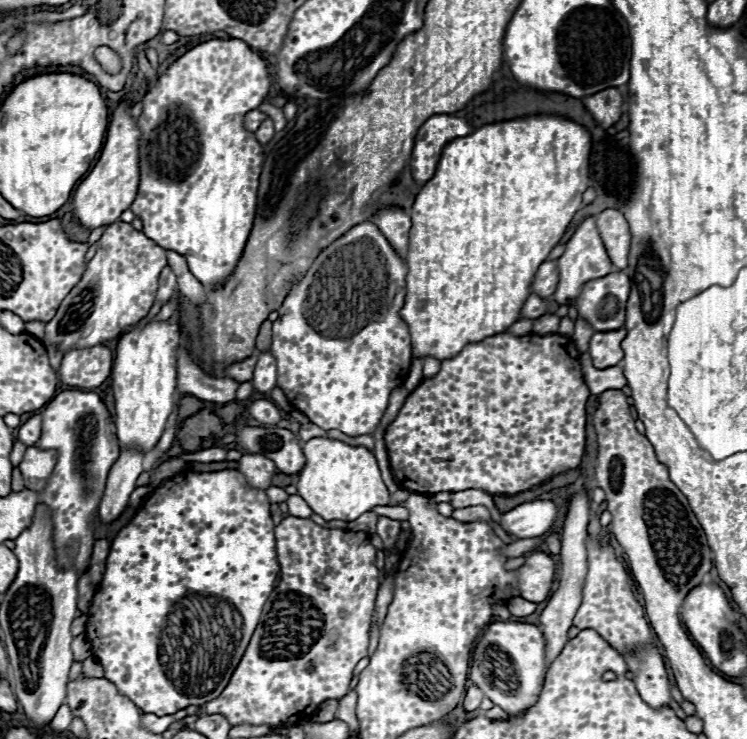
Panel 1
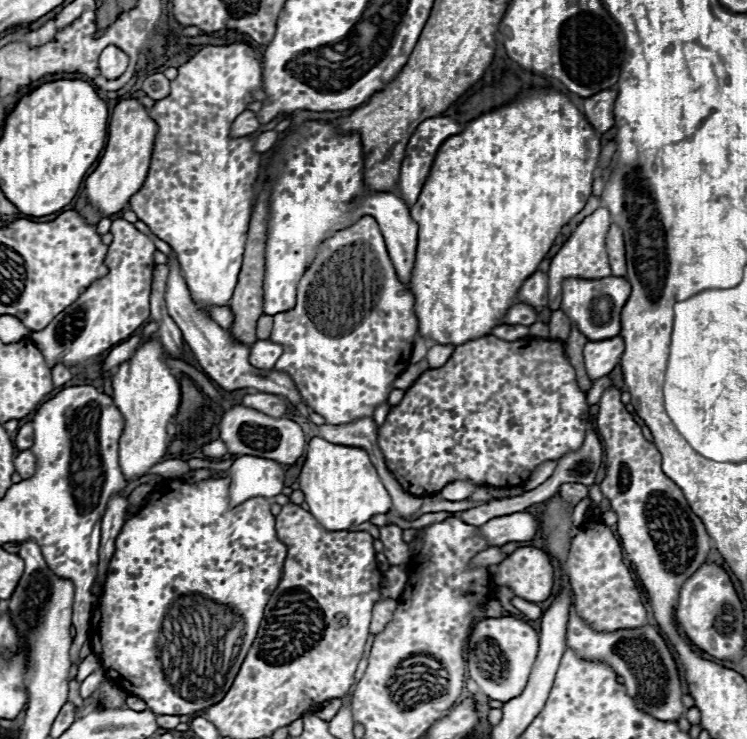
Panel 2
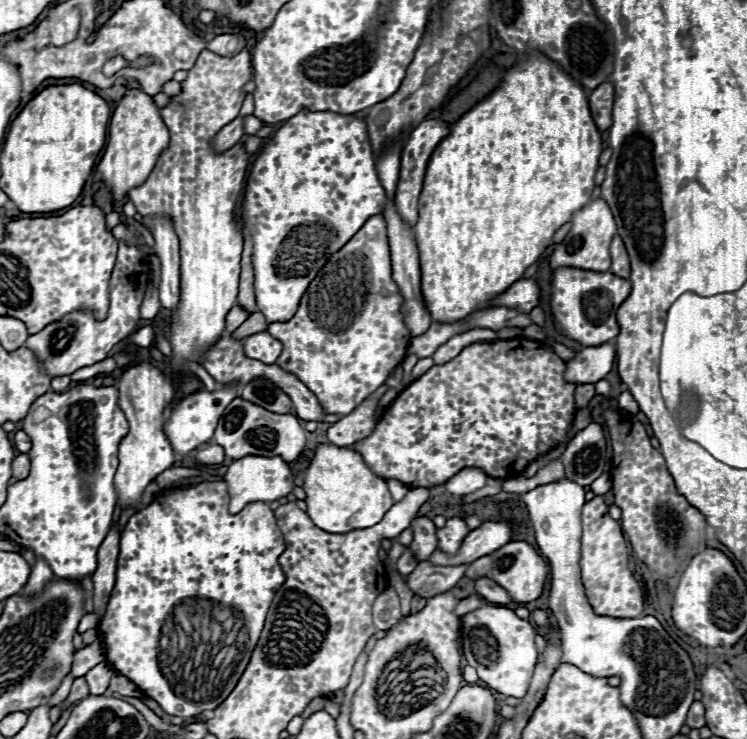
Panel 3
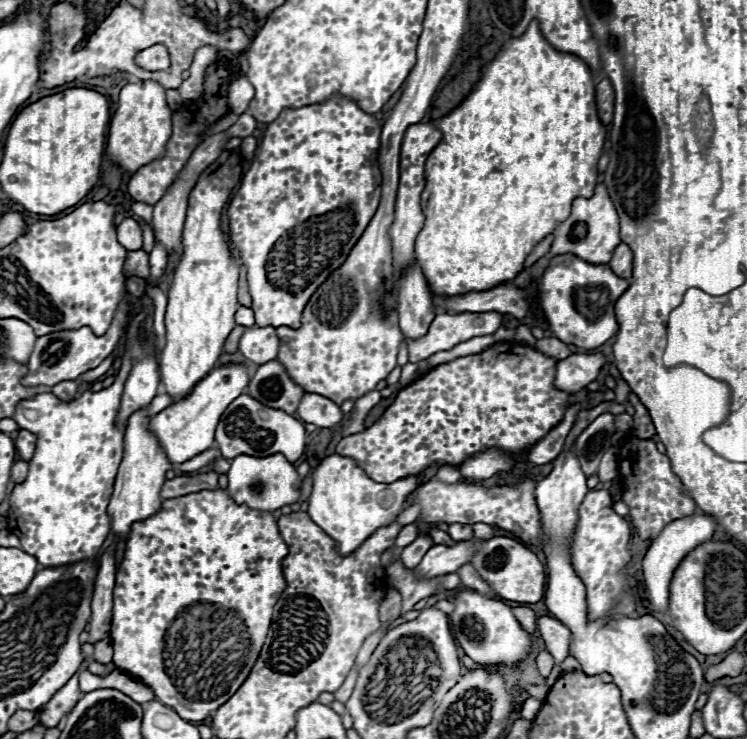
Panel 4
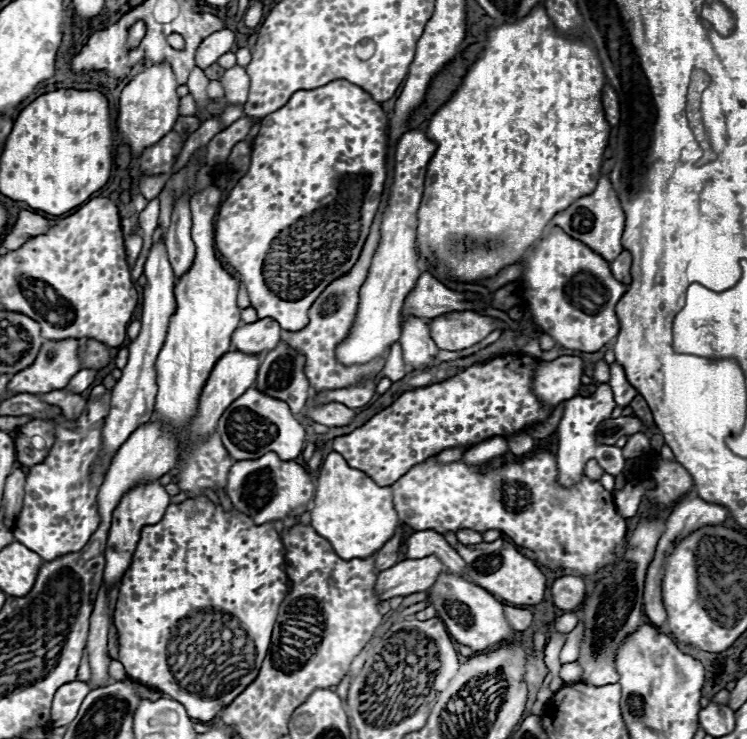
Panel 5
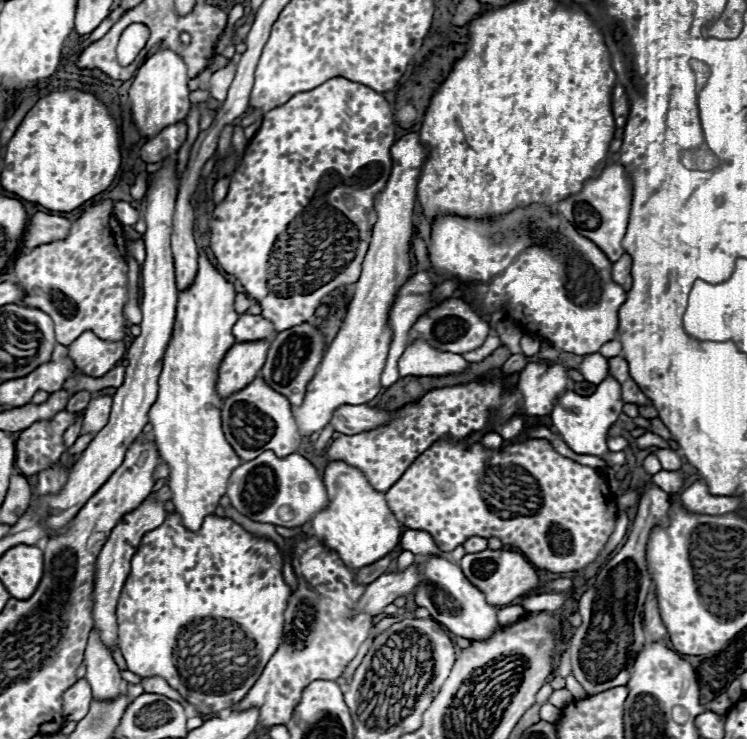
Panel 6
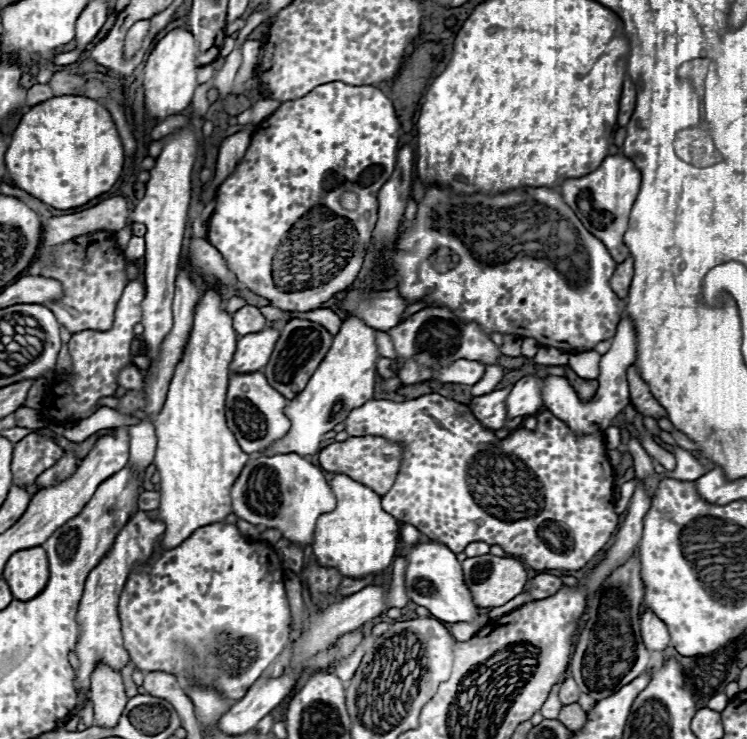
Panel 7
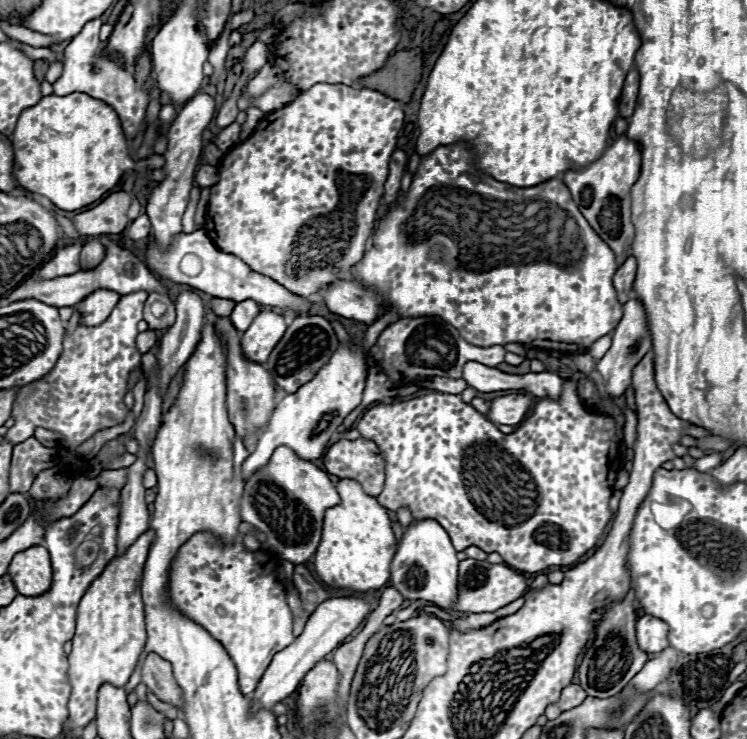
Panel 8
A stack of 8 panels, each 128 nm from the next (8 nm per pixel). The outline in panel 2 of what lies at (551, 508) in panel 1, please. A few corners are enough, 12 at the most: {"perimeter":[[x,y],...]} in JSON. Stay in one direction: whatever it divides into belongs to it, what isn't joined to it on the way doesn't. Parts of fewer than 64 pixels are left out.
{"perimeter":[[514,512],[480,526],[488,546],[526,542],[540,528],[538,514]]}

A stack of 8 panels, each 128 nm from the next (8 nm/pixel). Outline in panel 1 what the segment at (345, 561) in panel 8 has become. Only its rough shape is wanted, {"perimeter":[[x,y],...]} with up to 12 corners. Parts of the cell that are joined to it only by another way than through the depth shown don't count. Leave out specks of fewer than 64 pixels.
{"perimeter":[[302,446],[298,496],[352,522],[390,496],[364,446]]}

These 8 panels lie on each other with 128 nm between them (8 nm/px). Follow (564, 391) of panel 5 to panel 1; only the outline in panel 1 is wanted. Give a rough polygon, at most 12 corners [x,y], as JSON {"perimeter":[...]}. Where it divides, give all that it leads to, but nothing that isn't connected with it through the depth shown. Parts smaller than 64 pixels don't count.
{"perimeter":[[626,330],[596,332],[590,356],[596,368],[620,364]]}

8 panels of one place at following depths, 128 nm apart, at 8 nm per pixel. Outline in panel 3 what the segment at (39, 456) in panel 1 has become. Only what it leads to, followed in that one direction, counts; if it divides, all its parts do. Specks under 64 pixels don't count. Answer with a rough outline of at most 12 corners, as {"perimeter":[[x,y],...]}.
{"perimeter":[[20,454],[12,462],[14,478],[26,478],[30,472],[28,454]]}

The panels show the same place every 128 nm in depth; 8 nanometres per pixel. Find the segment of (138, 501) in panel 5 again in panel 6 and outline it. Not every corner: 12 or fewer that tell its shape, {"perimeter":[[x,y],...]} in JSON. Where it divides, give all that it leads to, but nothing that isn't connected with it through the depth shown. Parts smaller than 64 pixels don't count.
{"perimeter":[[152,492],[124,514],[96,564],[94,626],[116,644],[116,604],[142,536],[166,518]]}

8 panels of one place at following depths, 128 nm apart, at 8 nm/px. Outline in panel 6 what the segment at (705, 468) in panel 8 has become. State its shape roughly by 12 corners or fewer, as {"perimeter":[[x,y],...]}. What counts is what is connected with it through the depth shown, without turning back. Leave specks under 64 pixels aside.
{"perimeter":[[660,470],[652,476],[652,484],[668,494],[682,488],[682,470]]}

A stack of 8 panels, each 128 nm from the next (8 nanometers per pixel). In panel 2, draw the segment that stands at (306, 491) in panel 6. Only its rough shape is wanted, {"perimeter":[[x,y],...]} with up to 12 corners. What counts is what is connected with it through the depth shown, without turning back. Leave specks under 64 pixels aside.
{"perimeter":[[240,456],[228,470],[230,504],[274,498],[284,466]]}

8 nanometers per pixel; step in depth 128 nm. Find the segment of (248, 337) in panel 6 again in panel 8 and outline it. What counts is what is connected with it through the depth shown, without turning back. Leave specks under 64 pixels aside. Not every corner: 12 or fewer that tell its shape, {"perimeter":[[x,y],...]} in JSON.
{"perimeter":[[254,300],[236,304],[230,320],[238,332],[246,332],[258,316]]}

